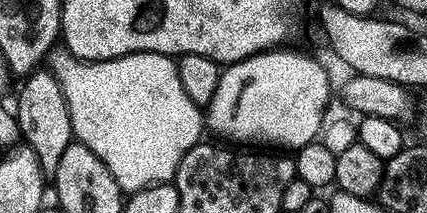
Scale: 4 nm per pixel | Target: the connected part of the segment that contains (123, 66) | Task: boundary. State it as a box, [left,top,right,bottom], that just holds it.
[48,50,203,194]

